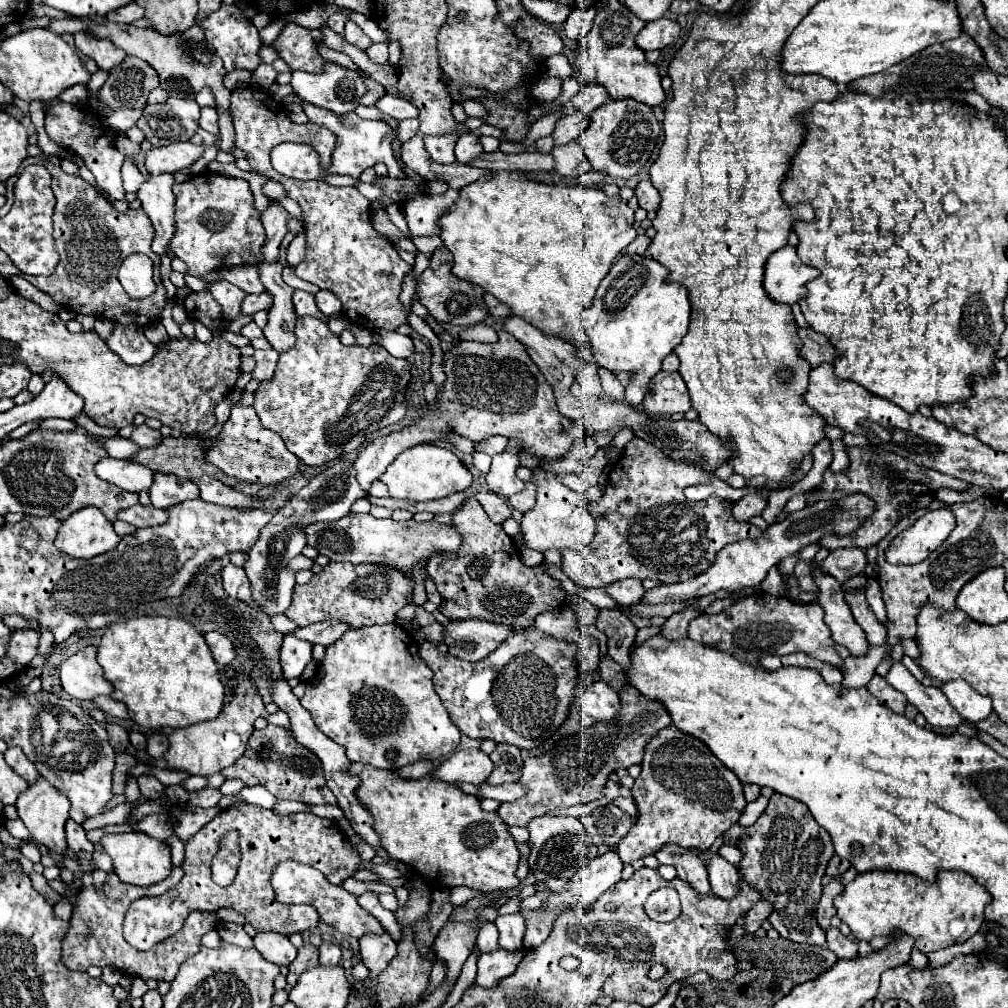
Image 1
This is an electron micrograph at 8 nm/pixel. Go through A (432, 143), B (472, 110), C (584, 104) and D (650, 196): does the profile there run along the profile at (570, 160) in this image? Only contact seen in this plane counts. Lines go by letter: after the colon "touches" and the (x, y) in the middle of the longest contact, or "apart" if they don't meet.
A: apart
B: apart
C: apart
D: apart

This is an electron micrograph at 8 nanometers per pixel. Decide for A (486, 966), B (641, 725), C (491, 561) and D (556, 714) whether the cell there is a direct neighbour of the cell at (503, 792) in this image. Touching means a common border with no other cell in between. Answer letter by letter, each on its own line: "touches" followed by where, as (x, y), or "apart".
A: apart
B: touches (520, 797)
C: apart
D: apart

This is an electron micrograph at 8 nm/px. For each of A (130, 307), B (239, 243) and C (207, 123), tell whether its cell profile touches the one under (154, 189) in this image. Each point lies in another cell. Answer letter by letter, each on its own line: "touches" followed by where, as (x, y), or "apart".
A: touches (154, 231)
B: touches (174, 212)
C: apart

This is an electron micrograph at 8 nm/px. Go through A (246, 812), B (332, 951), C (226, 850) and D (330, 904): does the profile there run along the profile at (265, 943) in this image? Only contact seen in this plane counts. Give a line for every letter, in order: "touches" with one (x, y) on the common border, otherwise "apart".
A: touches (275, 931)
B: apart
C: apart
D: apart

